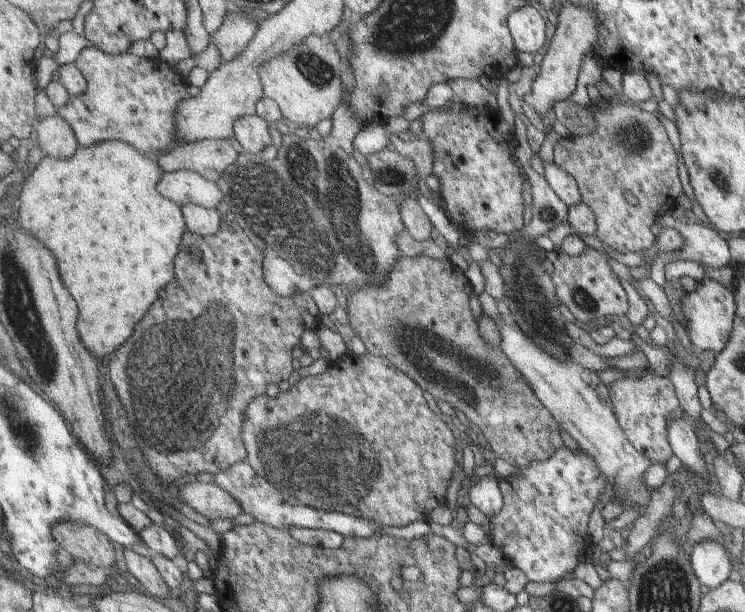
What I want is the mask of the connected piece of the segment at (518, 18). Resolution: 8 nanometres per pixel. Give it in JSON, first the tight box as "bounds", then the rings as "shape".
{"bounds":[507,4,545,54],"shape":[[[529,4],[507,18],[507,27],[516,52],[534,54],[545,42],[545,22],[541,14]]]}

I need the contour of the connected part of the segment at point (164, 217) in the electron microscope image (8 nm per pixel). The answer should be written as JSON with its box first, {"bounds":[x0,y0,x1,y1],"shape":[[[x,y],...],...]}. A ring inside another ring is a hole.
{"bounds":[15,141,183,358],"shape":[[[105,141],[99,145],[92,147],[84,147],[81,145],[75,156],[70,159],[54,159],[44,157],[37,167],[25,176],[24,182],[21,184],[15,201],[15,216],[21,227],[29,232],[33,237],[39,238],[41,244],[45,244],[45,248],[53,250],[57,264],[59,264],[59,272],[63,278],[63,284],[69,288],[69,292],[73,294],[73,298],[79,304],[81,316],[79,316],[79,334],[85,346],[89,346],[89,350],[97,356],[97,358],[107,358],[111,352],[115,352],[119,346],[123,346],[135,332],[135,326],[143,320],[143,316],[147,314],[149,306],[153,306],[153,302],[160,297],[161,288],[174,278],[173,256],[179,252],[179,248],[183,245],[181,234],[183,234],[183,209],[169,199],[163,198],[158,191],[158,182],[161,180],[164,172],[161,170],[158,160],[151,158],[145,152],[138,151],[130,144],[123,141]]]}

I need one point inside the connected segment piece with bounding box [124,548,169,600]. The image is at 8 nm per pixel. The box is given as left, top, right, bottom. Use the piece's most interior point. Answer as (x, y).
(143, 571)

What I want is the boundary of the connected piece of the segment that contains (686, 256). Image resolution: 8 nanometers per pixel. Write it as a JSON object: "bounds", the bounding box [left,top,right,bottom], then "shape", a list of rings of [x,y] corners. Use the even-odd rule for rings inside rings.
{"bounds":[650,214,729,281],"shape":[[[668,214],[658,218],[658,224],[677,230],[683,238],[683,244],[678,251],[659,253],[654,257],[654,264],[650,269],[652,277],[658,281],[662,279],[663,266],[674,260],[691,260],[710,266],[720,266],[729,263],[728,242],[721,238],[712,227],[702,224],[690,224],[678,220]]]}

